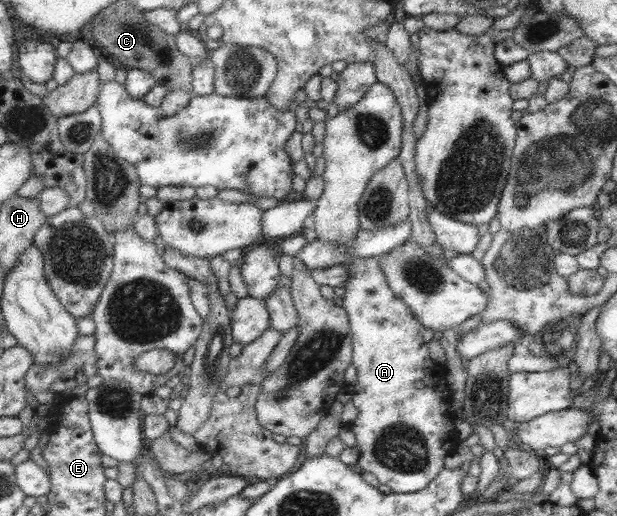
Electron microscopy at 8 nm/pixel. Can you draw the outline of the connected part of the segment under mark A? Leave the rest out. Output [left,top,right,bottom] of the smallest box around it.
[342,257,459,494]

